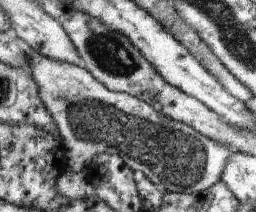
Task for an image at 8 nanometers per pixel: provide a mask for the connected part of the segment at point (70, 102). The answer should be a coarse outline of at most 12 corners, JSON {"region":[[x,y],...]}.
{"region":[[48,56],[29,73],[71,171],[119,155],[198,196],[233,153]]}

